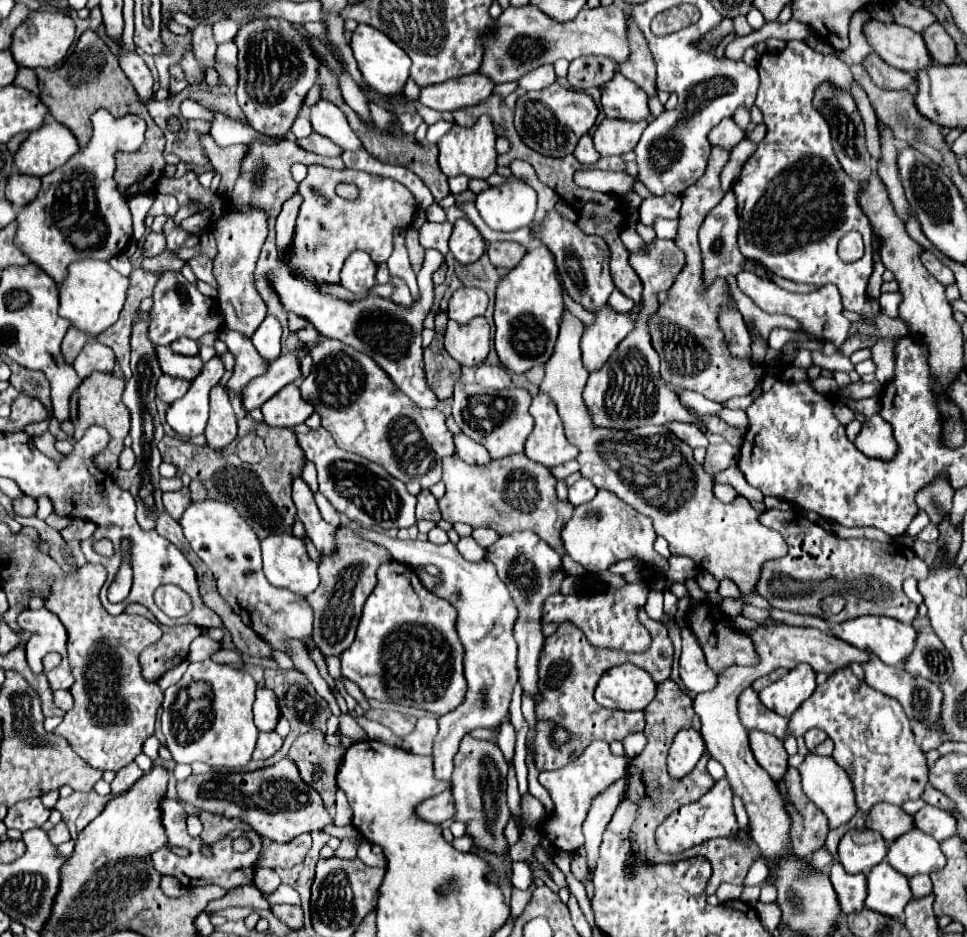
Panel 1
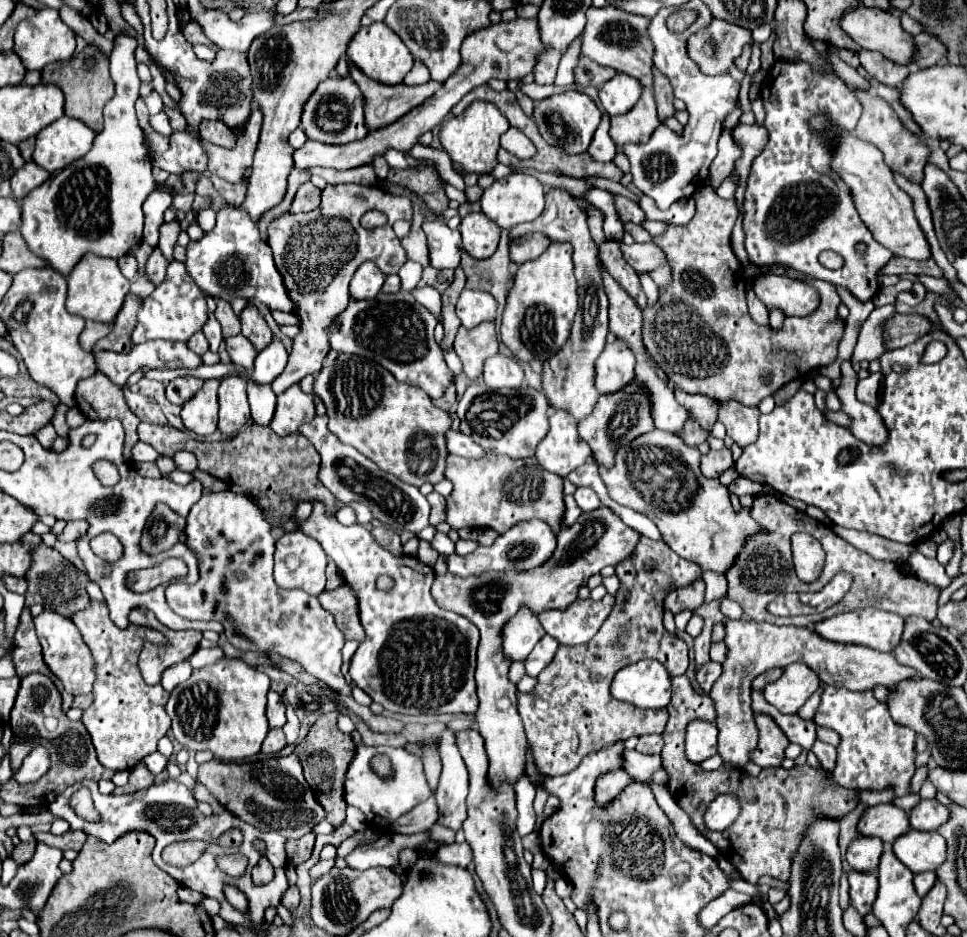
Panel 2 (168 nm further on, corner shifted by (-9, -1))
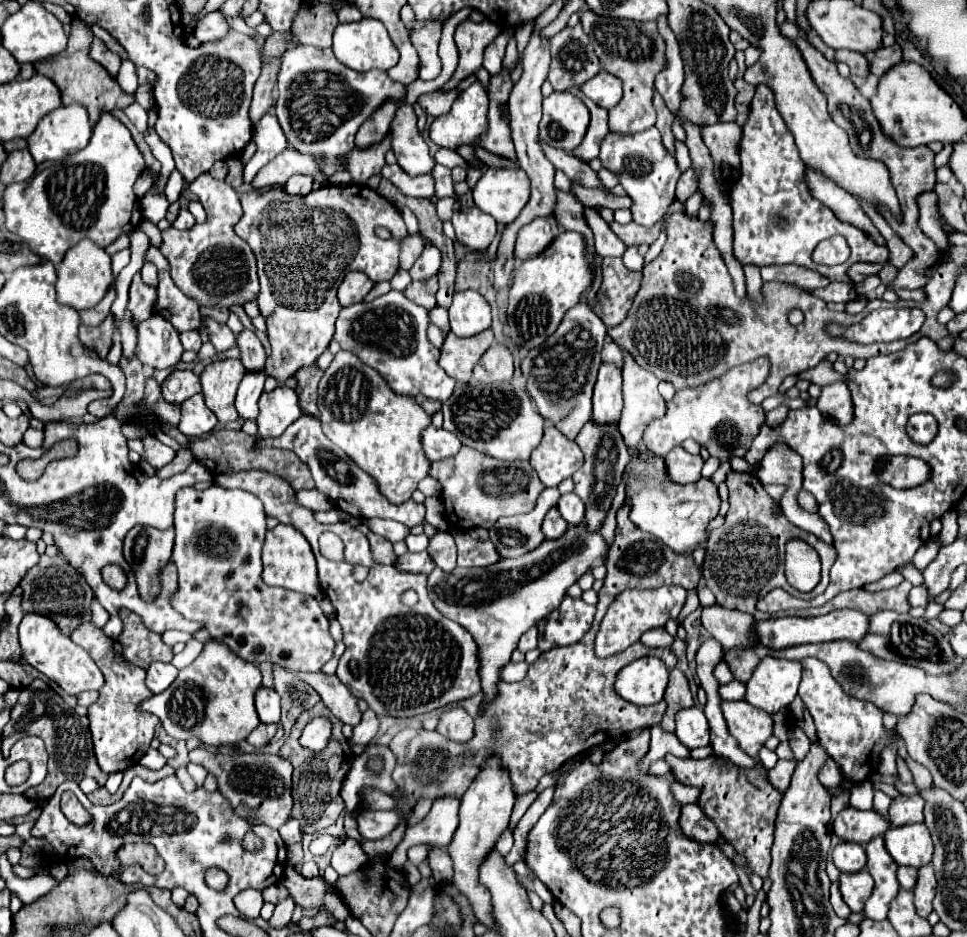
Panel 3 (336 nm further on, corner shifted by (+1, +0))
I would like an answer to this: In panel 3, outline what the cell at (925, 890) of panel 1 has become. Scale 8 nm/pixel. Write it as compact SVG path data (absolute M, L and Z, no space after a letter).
M899 867L897 879L899 879L899 885L903 889L913 889L917 883L917 869L915 867Z

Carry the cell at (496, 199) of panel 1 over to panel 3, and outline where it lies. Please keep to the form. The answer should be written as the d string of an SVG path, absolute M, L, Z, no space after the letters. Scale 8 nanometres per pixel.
M487 169L479 183L473 189L475 205L481 207L485 213L493 215L497 223L513 223L521 209L527 205L529 199L529 179L523 175L523 169Z

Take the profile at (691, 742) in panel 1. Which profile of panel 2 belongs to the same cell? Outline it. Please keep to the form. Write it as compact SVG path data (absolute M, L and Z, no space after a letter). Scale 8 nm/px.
M695 720L687 726L685 754L689 762L701 764L703 760L717 754L717 726L713 722Z

